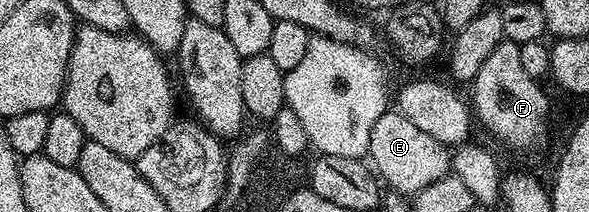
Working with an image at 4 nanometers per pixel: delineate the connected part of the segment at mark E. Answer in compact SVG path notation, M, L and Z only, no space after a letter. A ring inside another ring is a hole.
M398 111L385 112L381 119L377 119L377 123L373 123L373 135L369 135L367 152L370 164L381 178L382 184L388 190L404 195L425 191L429 183L437 183L437 179L448 176L451 168L448 146L437 143L437 139L433 139L429 131L420 131Z

